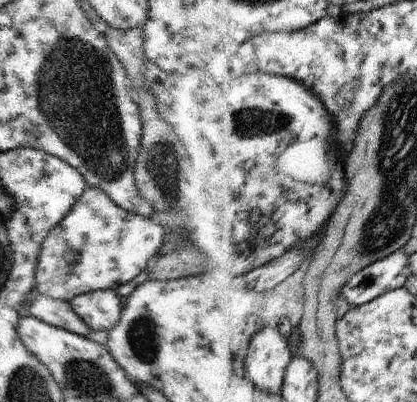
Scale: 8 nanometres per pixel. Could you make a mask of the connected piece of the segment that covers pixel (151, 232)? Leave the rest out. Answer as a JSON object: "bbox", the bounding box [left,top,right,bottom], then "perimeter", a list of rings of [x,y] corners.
{"bbox":[35,187,165,302],"perimeter":[[[89,187],[42,243],[35,287],[43,296],[68,302],[89,292],[115,290],[145,271],[165,239],[165,229],[151,218],[128,212],[103,190]]]}

